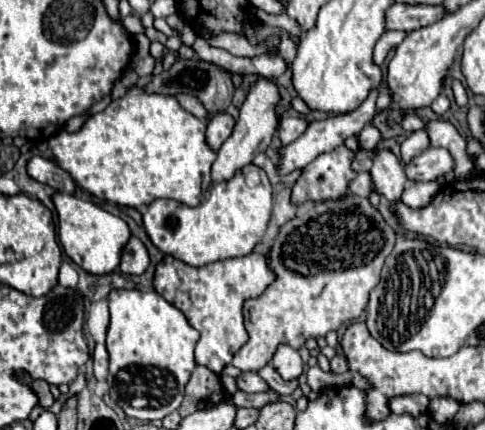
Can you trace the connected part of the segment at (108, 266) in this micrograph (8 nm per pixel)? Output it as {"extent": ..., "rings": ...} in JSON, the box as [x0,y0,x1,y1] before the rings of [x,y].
{"extent":[51,193,131,275],"rings":[[[55,193],[51,199],[53,199],[53,205],[59,215],[59,241],[65,249],[65,253],[81,269],[85,269],[93,275],[105,275],[105,273],[115,271],[119,267],[123,247],[131,237],[127,223],[123,219],[107,213],[105,209],[93,205],[91,201],[83,201],[75,195]]]}

